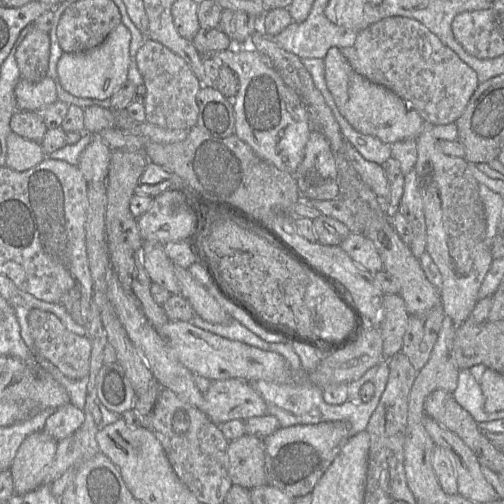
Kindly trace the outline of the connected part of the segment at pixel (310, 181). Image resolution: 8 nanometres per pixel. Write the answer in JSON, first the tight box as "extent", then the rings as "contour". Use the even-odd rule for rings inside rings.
{"extent":[294,129,340,200],"contour":[[[312,129],[294,178],[301,195],[307,199],[333,200],[340,196],[337,162],[319,129]]]}

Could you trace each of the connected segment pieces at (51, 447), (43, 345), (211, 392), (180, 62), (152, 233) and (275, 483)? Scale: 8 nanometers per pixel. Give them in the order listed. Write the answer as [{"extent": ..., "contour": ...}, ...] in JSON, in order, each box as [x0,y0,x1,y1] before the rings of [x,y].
[{"extent":[10,432,57,495],"contour":[[[44,432],[33,433],[23,441],[10,467],[15,494],[24,495],[45,484],[57,444]]]},{"extent":[28,309,92,380],"contour":[[[38,309],[29,313],[28,323],[37,355],[51,362],[70,379],[79,380],[89,375],[92,345],[86,336],[69,331],[54,314]]]},{"extent":[200,379,267,425],"contour":[[[240,379],[212,381],[208,391],[203,395],[204,403],[200,410],[217,425],[222,425],[231,420],[246,421],[250,418],[267,414],[265,401],[248,381]]]},{"extent":[136,39,201,129],"contour":[[[146,39],[136,54],[136,64],[146,88],[145,120],[164,129],[190,129],[197,125],[197,93],[201,82],[185,60],[161,43]]]},{"extent":[137,188,194,245],"contour":[[[186,188],[168,190],[153,198],[153,203],[148,211],[137,218],[143,241],[157,241],[165,245],[168,242],[188,240],[194,227],[194,216],[186,203],[185,190],[189,191]]]},{"extent":[263,421,350,498],"contour":[[[344,421],[280,427],[263,439],[267,484],[293,498],[312,492],[322,475],[350,439],[350,424]]]}]

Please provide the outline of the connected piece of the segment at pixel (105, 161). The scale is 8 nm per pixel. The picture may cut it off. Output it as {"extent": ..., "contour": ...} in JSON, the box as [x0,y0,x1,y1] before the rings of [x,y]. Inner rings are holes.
{"extent":[78,135,112,183],"contour":[[[93,135],[92,140],[82,152],[78,168],[88,183],[106,180],[112,150],[98,135]]]}

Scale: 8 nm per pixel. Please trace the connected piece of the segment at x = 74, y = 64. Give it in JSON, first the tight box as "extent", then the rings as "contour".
{"extent":[57,23,130,99],"contour":[[[120,23],[98,47],[84,52],[64,52],[57,64],[61,86],[76,97],[109,99],[122,84],[128,81],[130,42],[130,30]]]}

